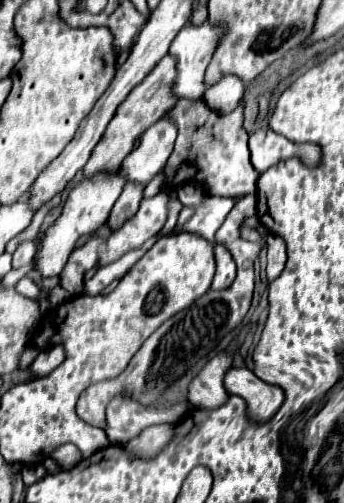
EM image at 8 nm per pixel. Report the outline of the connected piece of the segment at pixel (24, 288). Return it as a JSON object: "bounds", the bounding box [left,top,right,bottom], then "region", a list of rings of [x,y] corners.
{"bounds":[16,277,40,299],"region":[[[24,277],[24,279],[20,279],[20,281],[16,283],[16,291],[18,291],[20,295],[32,297],[32,299],[38,299],[38,295],[40,295],[38,285],[36,285],[32,279],[28,279],[28,277]]]}

